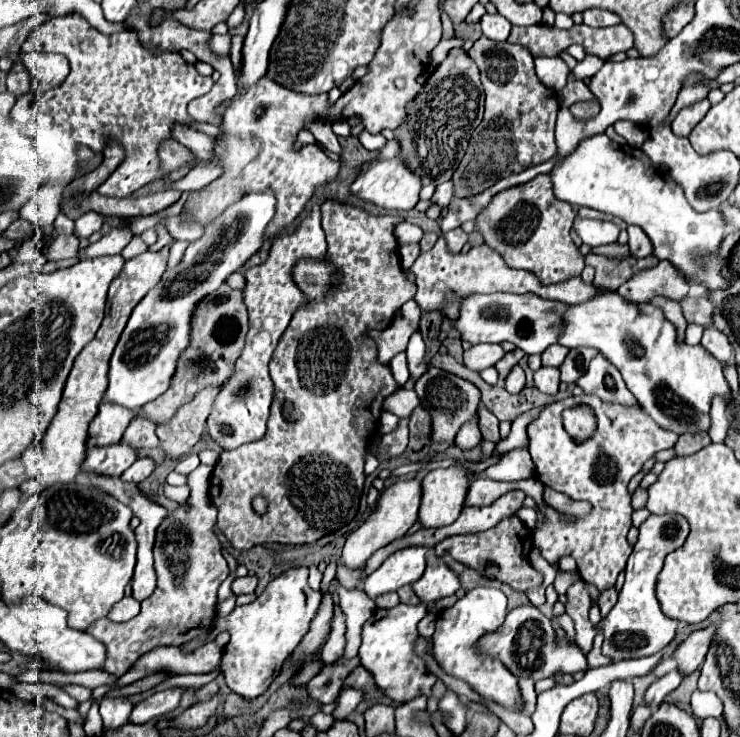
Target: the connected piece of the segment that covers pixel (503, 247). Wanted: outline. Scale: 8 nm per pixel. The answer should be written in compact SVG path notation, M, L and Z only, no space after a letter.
M541 174L523 186L511 186L511 190L501 190L495 194L487 210L475 218L475 226L485 244L499 252L509 266L531 270L541 278L543 284L553 284L569 276L577 276L583 270L583 256L569 236L573 220L573 206L555 198L551 178Z

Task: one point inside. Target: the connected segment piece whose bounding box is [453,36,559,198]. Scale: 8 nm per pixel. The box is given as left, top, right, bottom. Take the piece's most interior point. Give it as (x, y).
(518, 130)

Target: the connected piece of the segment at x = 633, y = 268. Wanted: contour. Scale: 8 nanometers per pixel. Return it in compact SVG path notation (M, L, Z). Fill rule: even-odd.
M587 254L585 264L593 266L597 276L595 276L595 286L599 288L611 288L617 290L619 284L623 284L631 274L643 270L643 268L653 268L657 266L655 256L647 258L627 258L627 260L613 260L607 256L597 256L597 254Z

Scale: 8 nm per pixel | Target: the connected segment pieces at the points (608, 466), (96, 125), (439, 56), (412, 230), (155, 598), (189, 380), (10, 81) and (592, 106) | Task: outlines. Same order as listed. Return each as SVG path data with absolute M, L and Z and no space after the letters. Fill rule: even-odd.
M569 396L565 400L551 402L543 412L527 426L529 434L529 452L535 462L537 478L573 500L587 500L593 504L593 510L585 518L577 518L573 524L565 522L563 516L551 506L541 506L545 514L545 524L535 530L535 546L541 548L541 554L551 564L565 554L571 554L577 560L579 574L585 582L595 584L599 590L615 584L617 574L625 568L625 562L631 554L627 544L627 532L631 528L631 494L627 492L629 480L641 470L643 462L649 460L655 452L673 448L677 434L655 426L655 422L639 408L625 408L619 404L605 404L597 396ZM587 404L593 408L597 418L597 430L591 440L581 444L573 442L563 428L561 412L565 408Z
M67 14L67 18L51 18L41 26L37 26L23 44L23 52L35 52L35 50L63 54L67 56L71 66L67 80L59 88L53 88L47 96L43 94L41 98L37 98L37 122L45 126L43 130L47 128L51 130L51 126L47 124L55 124L53 128L55 136L71 138L71 146L87 144L95 152L103 150L105 136L119 140L127 150L127 158L123 160L123 164L119 164L119 168L97 188L99 194L121 198L121 196L129 196L137 188L157 178L165 178L157 158L159 142L169 138L171 122L191 124L187 116L187 104L189 100L199 98L211 90L213 86L211 76L201 76L193 64L183 60L179 52L163 52L163 50L155 52L155 50L147 50L145 46L139 46L139 38L135 30L125 30L119 34L105 36L95 28L91 28L91 24L87 24L85 18L79 18L79 14Z
M450 38L442 39L438 45L430 53L430 66L435 66L438 63L441 63L447 56L449 50L455 47L461 47L464 43L464 40L461 38Z
M401 222L395 226L395 238L397 242L403 246L403 244L419 244L423 236L423 230L415 224L409 224L409 222Z
M199 466L189 474L189 520L193 522L175 522L175 518L167 518L155 538L155 572L157 572L157 588L155 592L141 604L141 614L129 622L117 624L108 618L101 618L87 628L87 632L101 640L107 646L107 660L103 664L105 672L115 676L123 676L131 664L145 652L155 646L181 646L191 638L201 636L207 628L211 628L215 618L215 602L217 588L229 576L227 560L221 554L219 540L213 532L215 522L205 520L205 504L209 502L209 478L213 474L211 466Z
M223 284L215 294L203 298L203 302L199 302L191 318L191 340L187 350L183 350L183 354L179 356L175 378L171 378L169 390L153 402L149 402L147 406L143 406L139 414L155 424L163 424L173 418L177 408L191 402L191 398L199 390L205 390L207 386L221 386L227 380L227 374L233 372L247 330L247 308L243 304L241 290L231 290L227 284Z
M23 70L23 72L9 72L7 74L7 90L11 94L31 92L31 76L27 74L27 70Z
M591 100L591 102L575 102L575 104L569 106L569 112L577 120L591 120L591 118L595 118L595 114L599 114L600 104L595 100Z

